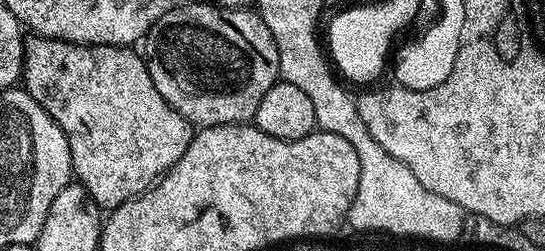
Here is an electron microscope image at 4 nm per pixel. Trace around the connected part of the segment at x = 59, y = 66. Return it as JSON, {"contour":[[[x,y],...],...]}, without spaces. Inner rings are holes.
{"contour":[[[28,36],[24,39],[22,88],[56,121],[58,128],[62,128],[62,132],[70,144],[70,160],[72,161],[72,173],[75,181],[86,188],[86,192],[94,200],[94,204],[104,212],[117,210],[119,206],[126,204],[131,198],[139,198],[157,179],[167,174],[168,169],[184,155],[186,148],[192,143],[192,135],[194,133],[193,123],[183,118],[164,99],[162,92],[158,92],[158,88],[154,88],[154,80],[150,80],[147,62],[144,61],[137,51],[136,54],[134,51],[135,49],[132,46],[86,46],[74,42],[64,42],[60,38]]]}

